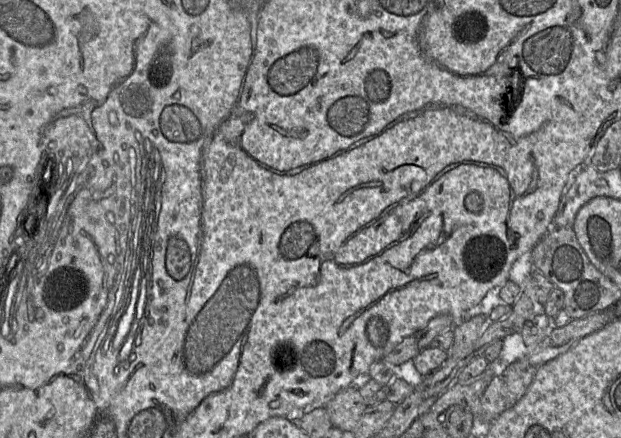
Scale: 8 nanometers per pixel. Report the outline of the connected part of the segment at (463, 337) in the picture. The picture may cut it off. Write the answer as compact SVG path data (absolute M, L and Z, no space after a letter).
M478 314L465 319L460 325L455 325L453 328L454 343L447 352L449 357L465 358L488 323L490 322L486 316Z

